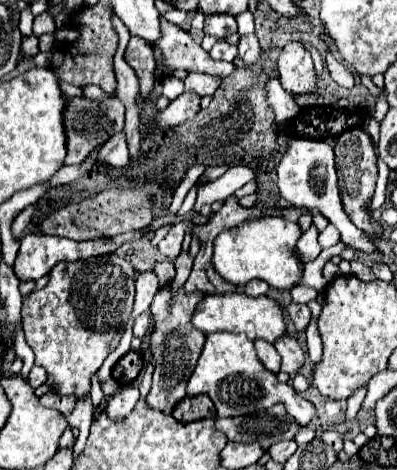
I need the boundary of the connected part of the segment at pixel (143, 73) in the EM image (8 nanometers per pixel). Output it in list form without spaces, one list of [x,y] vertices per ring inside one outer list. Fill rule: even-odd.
[[[132,36],[128,42],[128,48],[126,48],[126,62],[136,70],[138,78],[140,78],[140,96],[146,98],[154,88],[156,60],[154,60],[152,46],[146,40],[142,40],[140,36]]]

